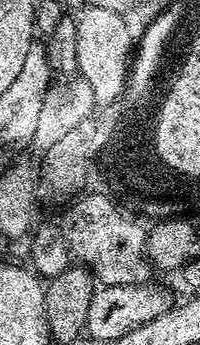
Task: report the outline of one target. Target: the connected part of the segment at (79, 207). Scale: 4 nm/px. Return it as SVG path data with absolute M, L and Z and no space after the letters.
M81 197L76 199L67 209L69 209L68 212L63 212L60 216L45 221L39 229L38 227L34 229L31 240L31 256L33 261L35 260L35 268L40 272L40 274L38 273L40 277L52 278L72 266L86 265L100 281L103 279L104 285L138 284L148 279L149 261L145 255L147 251L147 228L132 228L131 223L127 223L116 215L115 209L111 208L111 204L108 204L107 200L98 197L94 199Z

